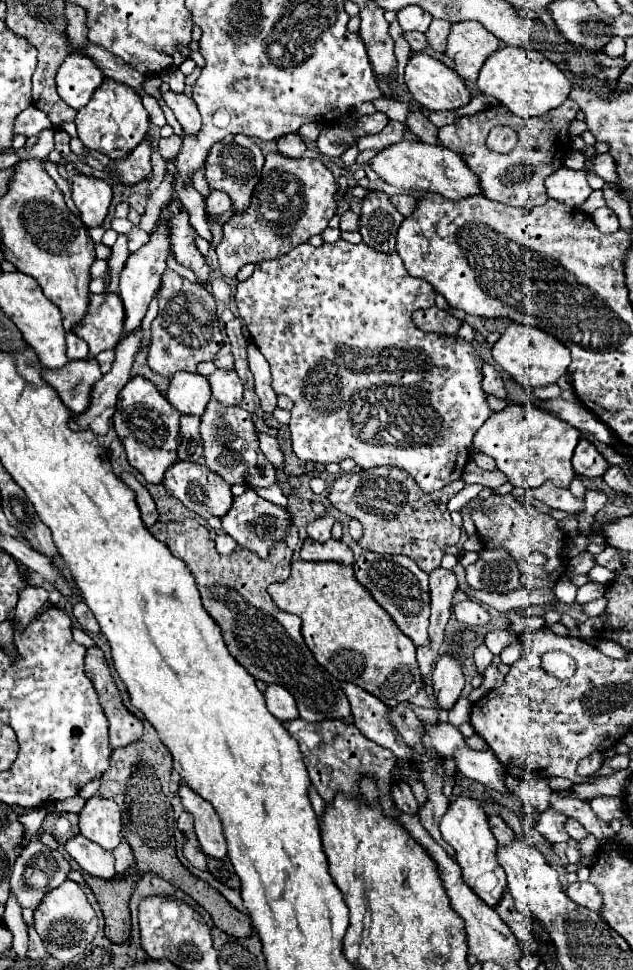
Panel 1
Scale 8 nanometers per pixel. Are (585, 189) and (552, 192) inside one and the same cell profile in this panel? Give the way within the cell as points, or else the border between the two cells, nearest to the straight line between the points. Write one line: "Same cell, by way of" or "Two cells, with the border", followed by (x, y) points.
Same cell, by way of (584, 192)

